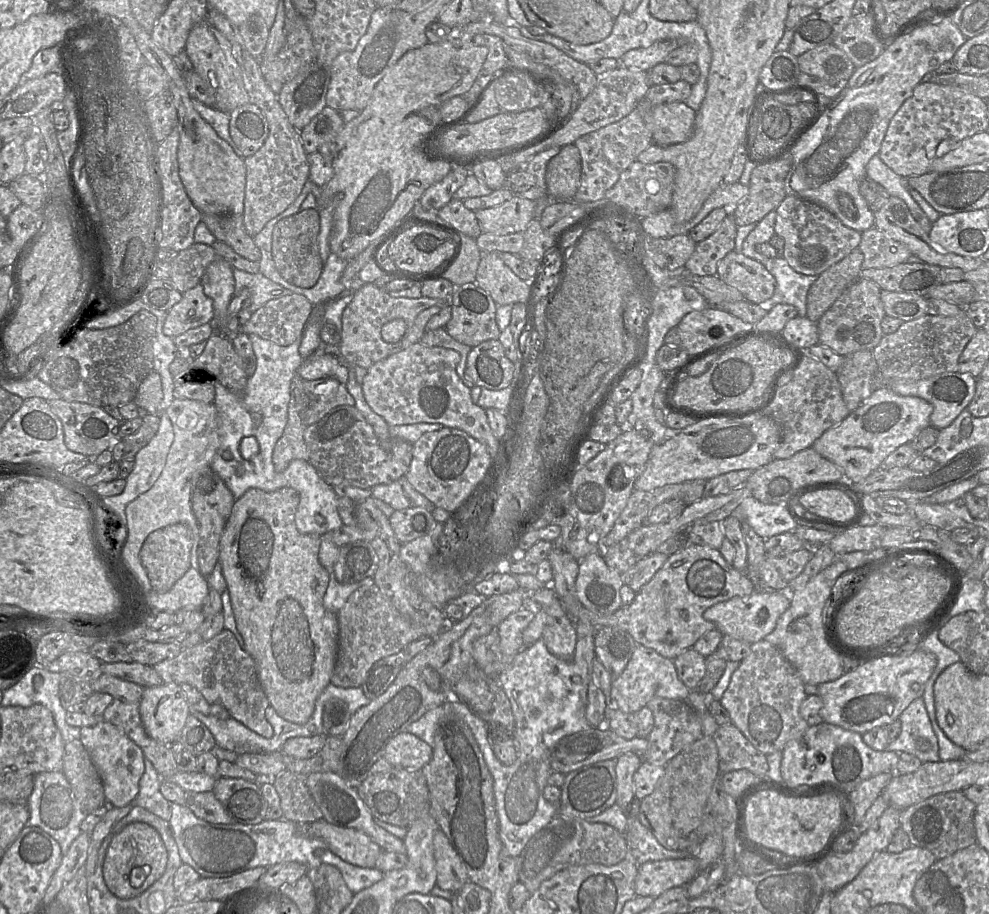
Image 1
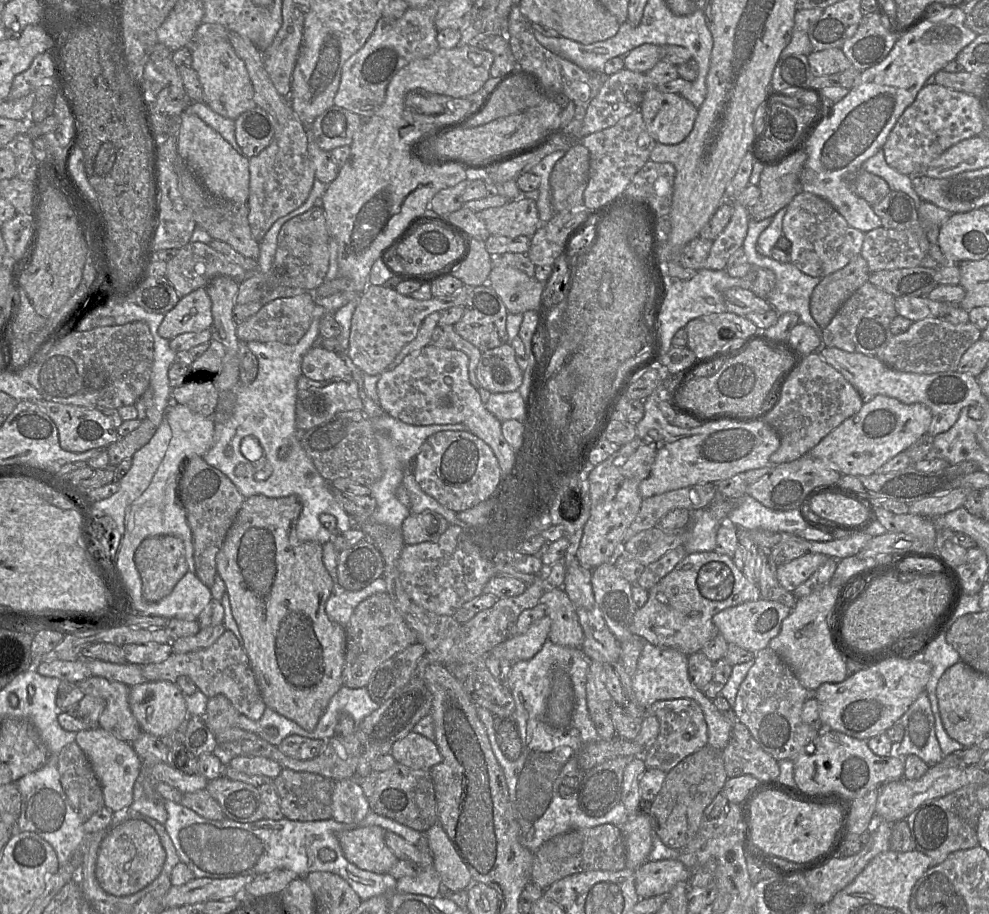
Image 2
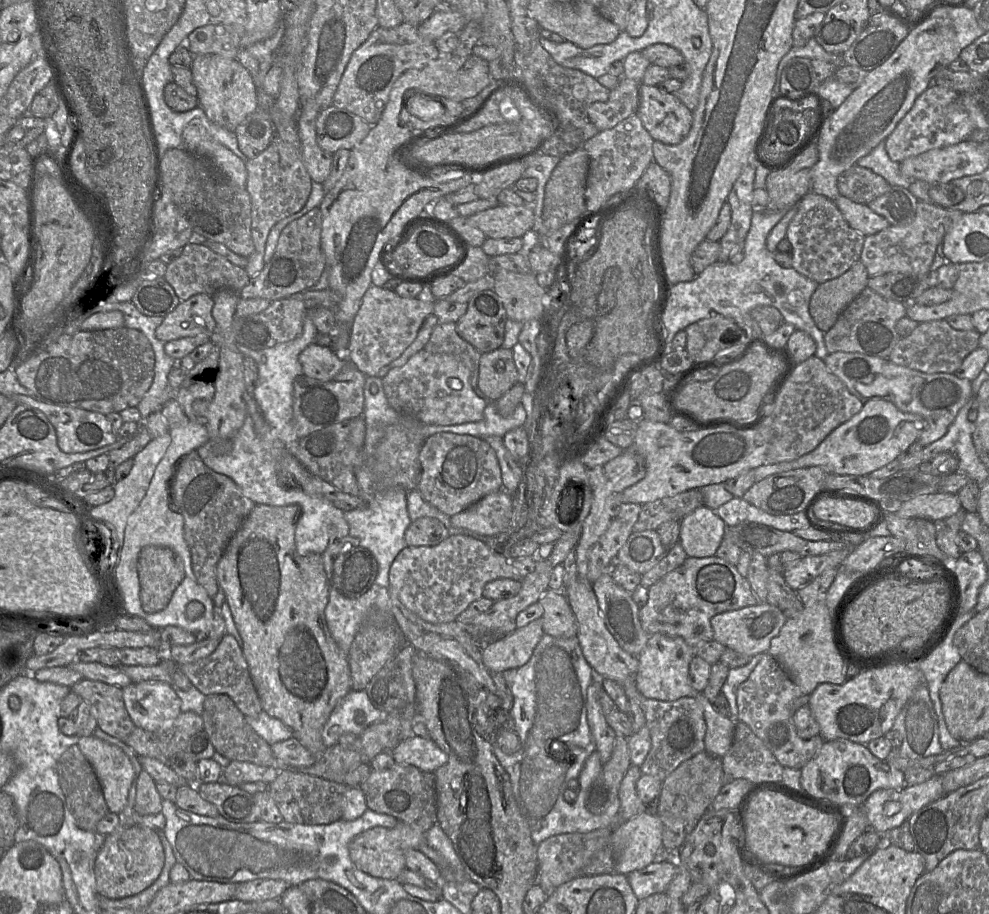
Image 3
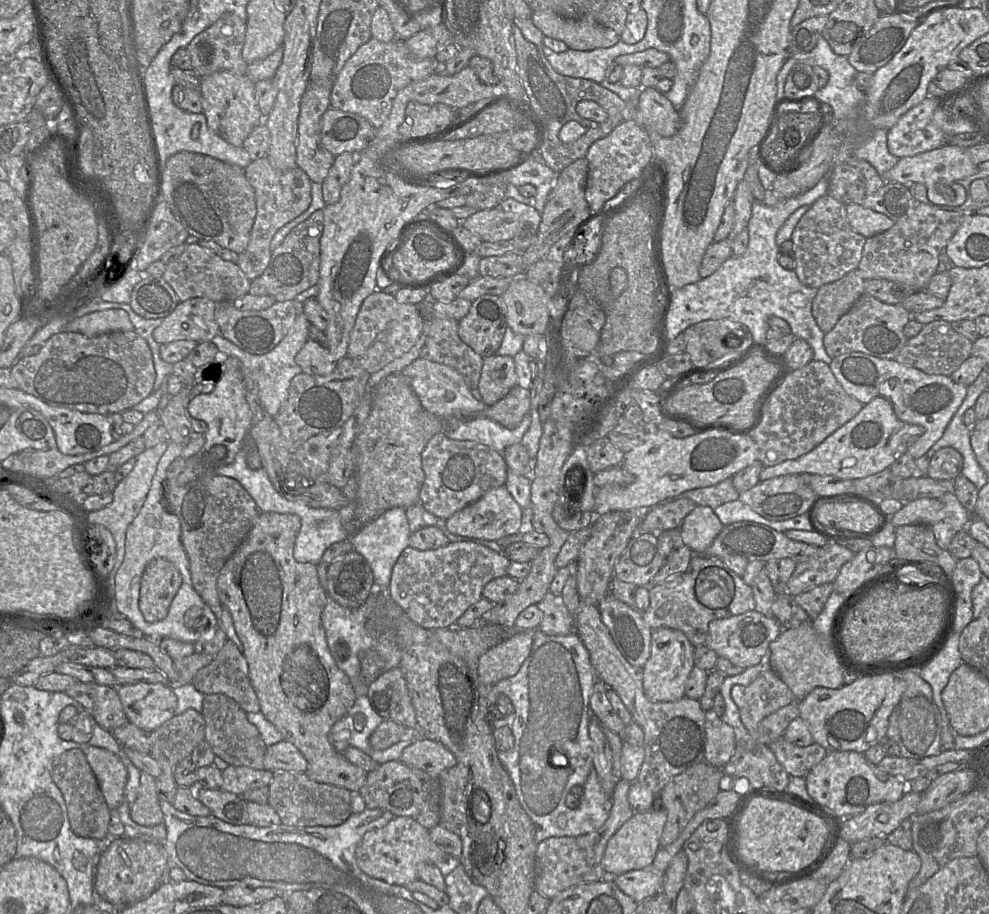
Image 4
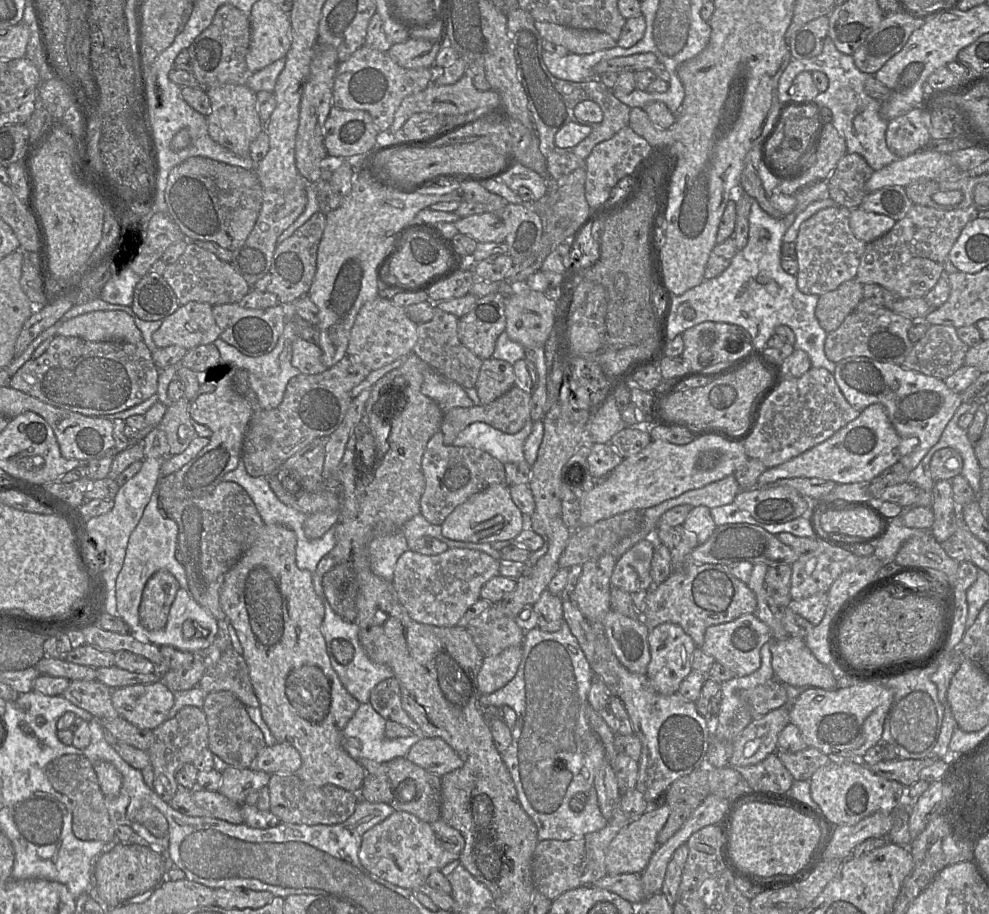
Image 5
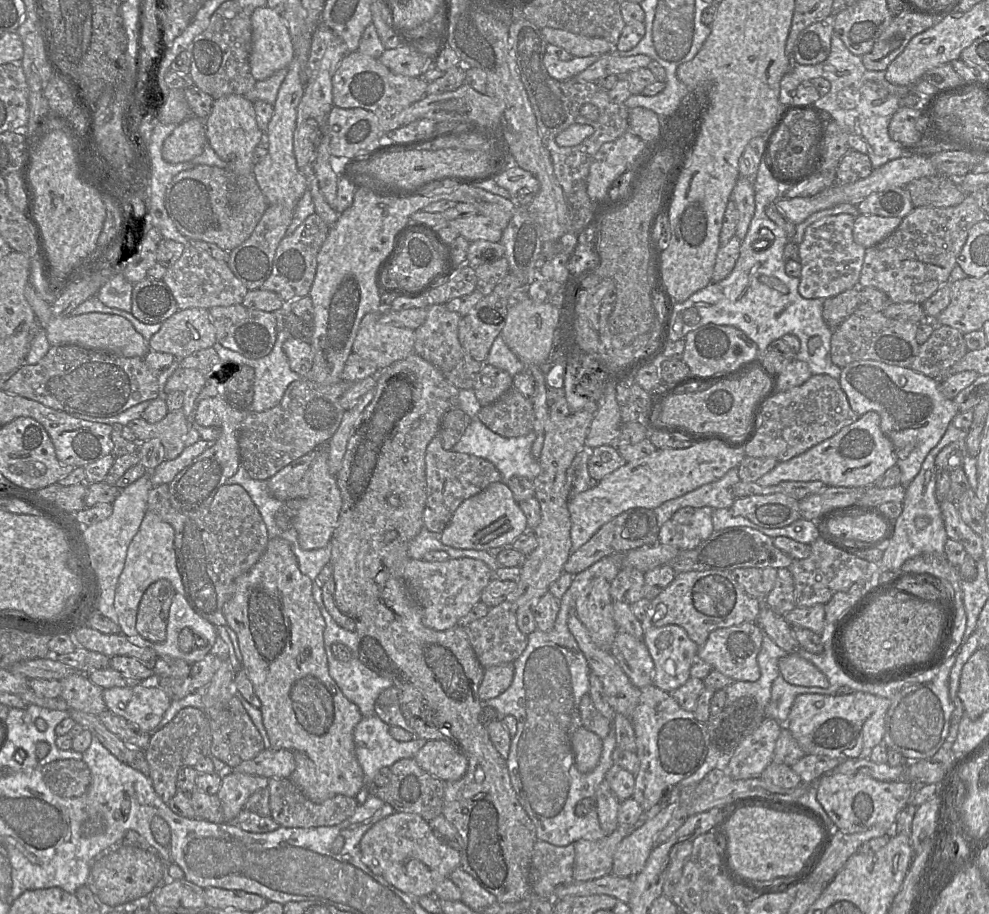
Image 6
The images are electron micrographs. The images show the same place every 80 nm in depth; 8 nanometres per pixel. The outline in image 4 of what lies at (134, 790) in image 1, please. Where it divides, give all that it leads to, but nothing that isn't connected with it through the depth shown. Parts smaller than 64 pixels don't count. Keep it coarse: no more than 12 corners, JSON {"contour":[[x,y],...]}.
{"contour":[[82,750],[107,806],[123,802],[128,771],[111,751]]}

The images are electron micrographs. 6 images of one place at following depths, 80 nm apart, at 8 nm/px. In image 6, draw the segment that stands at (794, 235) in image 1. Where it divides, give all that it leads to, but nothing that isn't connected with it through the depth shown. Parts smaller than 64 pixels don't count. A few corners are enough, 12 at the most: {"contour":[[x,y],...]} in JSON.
{"contour":[[850,214],[812,223],[798,245],[798,291],[857,287],[866,248]]}

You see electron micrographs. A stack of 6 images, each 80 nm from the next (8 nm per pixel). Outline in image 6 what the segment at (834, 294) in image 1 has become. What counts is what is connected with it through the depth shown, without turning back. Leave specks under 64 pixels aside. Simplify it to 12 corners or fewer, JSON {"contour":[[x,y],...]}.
{"contour":[[859,284],[824,300],[822,316],[835,329],[858,307]]}

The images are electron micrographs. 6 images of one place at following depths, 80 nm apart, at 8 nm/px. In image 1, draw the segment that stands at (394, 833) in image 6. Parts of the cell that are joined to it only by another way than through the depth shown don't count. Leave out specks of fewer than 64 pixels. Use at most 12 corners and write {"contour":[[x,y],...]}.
{"contour":[[324,819],[297,824],[344,861],[375,868],[383,851],[362,831]]}

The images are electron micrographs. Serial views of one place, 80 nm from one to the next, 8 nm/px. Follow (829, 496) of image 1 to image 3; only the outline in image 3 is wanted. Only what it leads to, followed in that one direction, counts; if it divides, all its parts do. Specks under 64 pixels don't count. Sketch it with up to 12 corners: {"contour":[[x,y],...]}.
{"contour":[[829,497],[812,514],[818,521],[869,529],[874,509],[863,502]]}

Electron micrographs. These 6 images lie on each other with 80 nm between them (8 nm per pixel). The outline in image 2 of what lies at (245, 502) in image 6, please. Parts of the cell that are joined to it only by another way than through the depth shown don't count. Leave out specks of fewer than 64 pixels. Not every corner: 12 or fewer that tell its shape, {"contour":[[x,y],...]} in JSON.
{"contour":[[201,456],[185,460],[179,498],[195,573],[211,588],[216,556],[246,498]]}

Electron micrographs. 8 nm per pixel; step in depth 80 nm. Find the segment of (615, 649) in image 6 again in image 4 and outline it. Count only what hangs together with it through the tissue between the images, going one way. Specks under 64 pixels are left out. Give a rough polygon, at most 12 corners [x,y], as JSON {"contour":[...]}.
{"contour":[[608,594],[598,609],[619,654],[643,668],[651,628]]}

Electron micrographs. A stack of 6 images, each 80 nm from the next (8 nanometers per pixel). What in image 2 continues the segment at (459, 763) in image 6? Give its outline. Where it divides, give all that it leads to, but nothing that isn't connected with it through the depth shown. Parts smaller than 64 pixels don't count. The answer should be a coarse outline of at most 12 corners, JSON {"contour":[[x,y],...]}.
{"contour":[[413,731],[395,742],[397,763],[425,770],[442,761],[435,742]]}

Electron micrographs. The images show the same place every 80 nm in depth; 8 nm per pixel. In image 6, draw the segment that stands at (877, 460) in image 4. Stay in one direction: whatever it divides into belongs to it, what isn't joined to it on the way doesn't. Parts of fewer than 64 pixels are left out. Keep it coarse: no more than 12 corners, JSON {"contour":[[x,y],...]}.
{"contour":[[869,411],[756,483],[874,486],[897,463]]}

